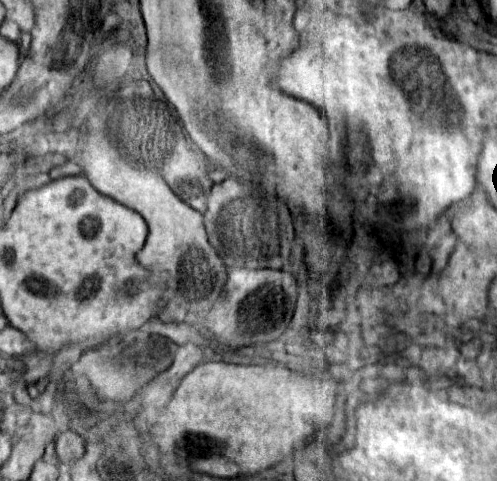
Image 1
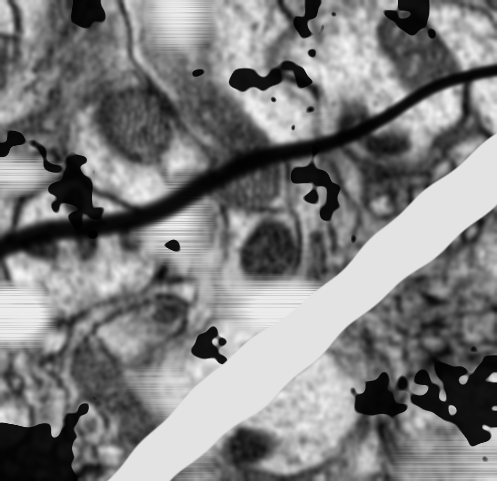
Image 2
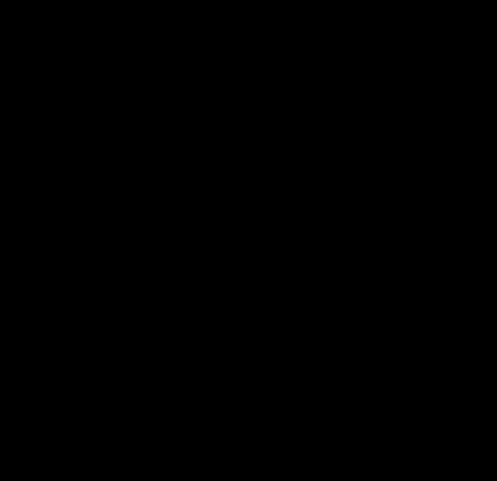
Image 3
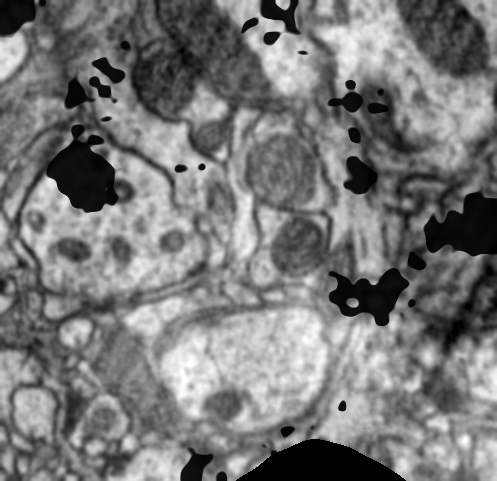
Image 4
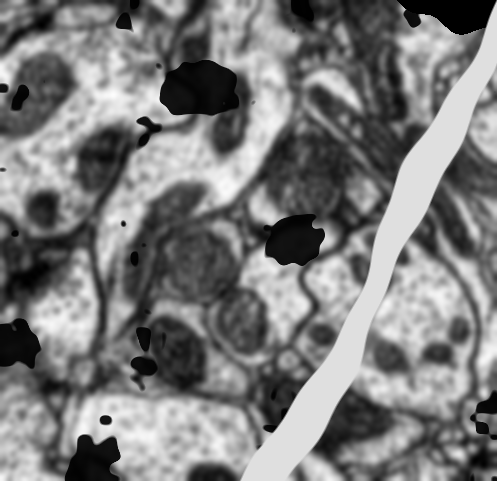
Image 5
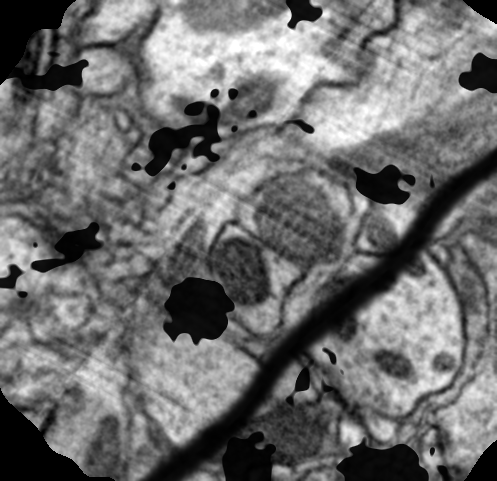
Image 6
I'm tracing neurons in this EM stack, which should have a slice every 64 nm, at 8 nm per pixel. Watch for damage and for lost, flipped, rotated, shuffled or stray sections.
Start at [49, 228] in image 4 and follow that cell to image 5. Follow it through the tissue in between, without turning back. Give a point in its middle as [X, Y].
[403, 319]

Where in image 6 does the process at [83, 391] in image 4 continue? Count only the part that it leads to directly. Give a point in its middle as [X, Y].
[324, 475]

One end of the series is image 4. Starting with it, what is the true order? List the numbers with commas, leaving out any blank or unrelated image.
4, 6, 2, 1, 5

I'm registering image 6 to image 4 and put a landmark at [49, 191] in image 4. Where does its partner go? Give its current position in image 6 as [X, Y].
[446, 327]

